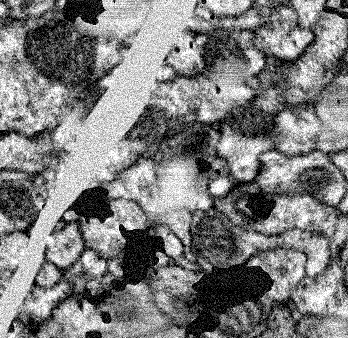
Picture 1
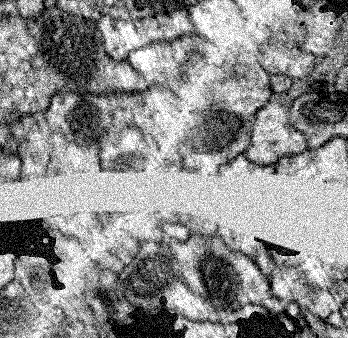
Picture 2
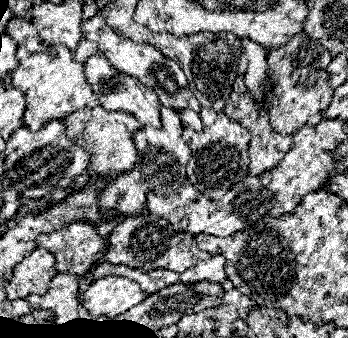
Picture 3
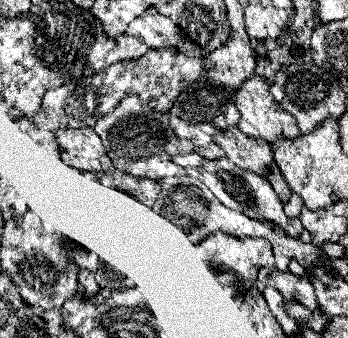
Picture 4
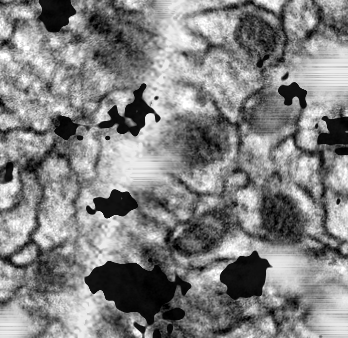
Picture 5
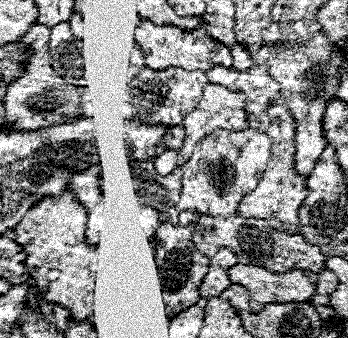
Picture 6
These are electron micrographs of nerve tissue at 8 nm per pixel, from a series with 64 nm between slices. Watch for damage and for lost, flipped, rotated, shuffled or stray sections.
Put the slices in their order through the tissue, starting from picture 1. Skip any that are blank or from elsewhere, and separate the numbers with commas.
1, 3, 4, 2, 5, 6

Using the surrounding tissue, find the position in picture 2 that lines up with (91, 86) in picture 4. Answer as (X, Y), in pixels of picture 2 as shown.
(96, 107)

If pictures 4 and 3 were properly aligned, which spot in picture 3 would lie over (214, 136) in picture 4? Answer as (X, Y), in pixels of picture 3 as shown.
(159, 126)

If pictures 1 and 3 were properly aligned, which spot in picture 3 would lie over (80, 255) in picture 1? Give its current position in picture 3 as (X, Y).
(343, 83)

